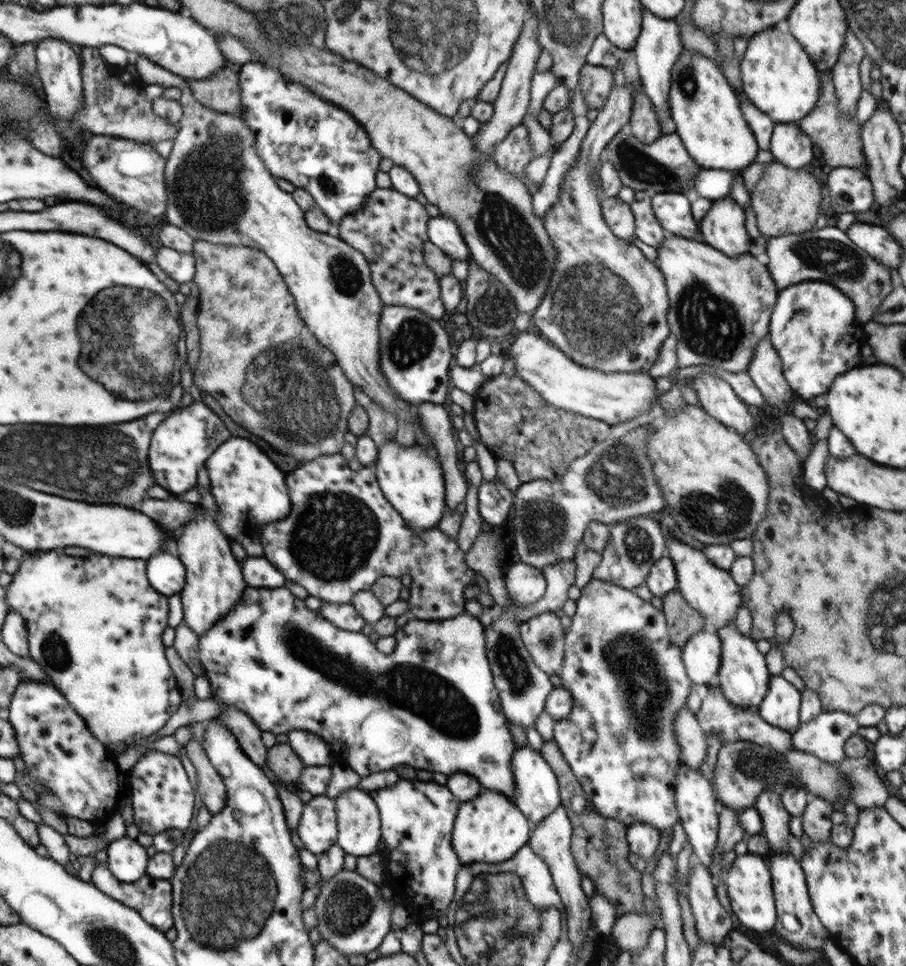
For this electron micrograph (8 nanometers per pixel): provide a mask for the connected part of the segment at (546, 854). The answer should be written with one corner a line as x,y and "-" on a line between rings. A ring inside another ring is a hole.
560,806
548,814
544,820
536,825
536,829
532,832
528,844
531,849
548,865
551,872
554,886
560,895
561,901
565,906
567,914
568,939
572,943
574,949
580,949
582,943
588,941
588,928
591,926
591,906
589,900
584,894
581,885
581,872
578,870
576,861
571,851
571,838
573,837
573,826
567,810

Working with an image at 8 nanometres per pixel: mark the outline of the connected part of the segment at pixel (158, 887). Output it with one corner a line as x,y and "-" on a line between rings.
100,857
95,870
92,871
91,883
95,887
99,887
104,894
124,903
124,906
129,906
139,911
145,920
151,923
153,927
156,927
156,931
162,931
165,934
175,925
175,920
172,920
172,888
170,888
169,879
154,878
151,875
146,875
136,882
120,882
120,879
111,873
111,869

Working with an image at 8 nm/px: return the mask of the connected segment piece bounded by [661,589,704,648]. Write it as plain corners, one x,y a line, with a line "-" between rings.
677,589
663,597
663,605
661,611
669,625
669,637
676,646
683,648
693,634
703,630
704,618
685,602

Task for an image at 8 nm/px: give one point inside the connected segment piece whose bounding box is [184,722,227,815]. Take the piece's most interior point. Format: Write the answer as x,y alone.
213,792

